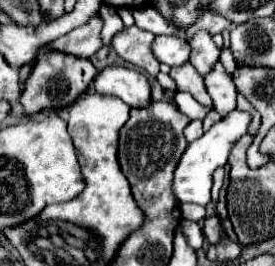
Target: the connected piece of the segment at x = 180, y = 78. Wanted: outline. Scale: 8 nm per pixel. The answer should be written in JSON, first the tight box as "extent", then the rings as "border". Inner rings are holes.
{"extent":[170,62,212,106],"border":[[[186,62],[186,64],[180,66],[180,68],[172,68],[172,70],[170,70],[170,78],[176,82],[176,90],[186,90],[186,92],[190,92],[200,104],[212,106],[212,100],[210,100],[210,94],[206,92],[204,80],[202,80],[202,76],[196,72],[196,68],[194,68],[190,62]]]}

